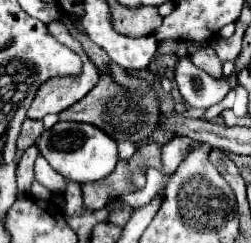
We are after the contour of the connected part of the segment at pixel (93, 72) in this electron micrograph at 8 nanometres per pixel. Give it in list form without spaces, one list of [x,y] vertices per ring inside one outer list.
[[[84,57],[84,73],[80,77],[56,77],[46,81],[32,101],[28,109],[30,119],[42,119],[48,113],[60,113],[80,101],[96,83],[98,83],[98,69],[94,63]]]

